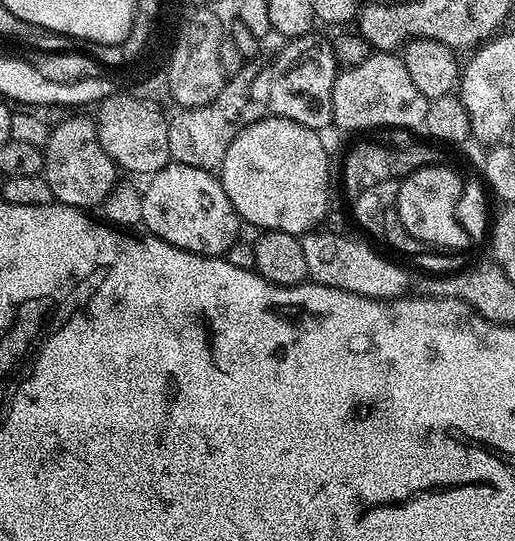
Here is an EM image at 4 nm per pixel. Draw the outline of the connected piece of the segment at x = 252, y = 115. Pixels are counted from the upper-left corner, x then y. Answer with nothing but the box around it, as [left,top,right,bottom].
[168,64,266,170]

